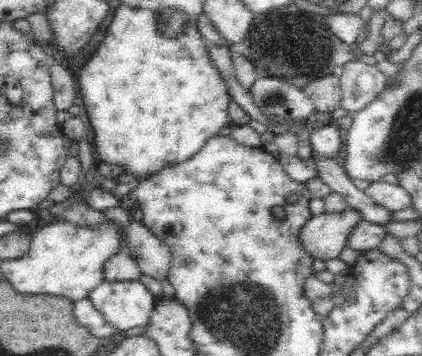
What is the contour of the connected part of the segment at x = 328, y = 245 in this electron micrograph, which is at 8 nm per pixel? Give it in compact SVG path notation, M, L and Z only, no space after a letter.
M350 206L340 214L313 215L299 231L303 251L321 260L338 257L346 247L350 229L361 220L361 214Z

